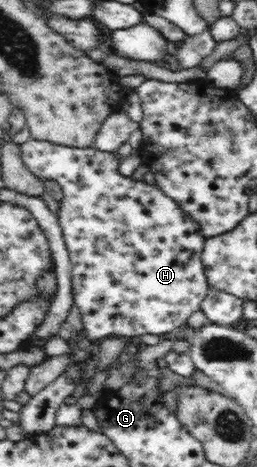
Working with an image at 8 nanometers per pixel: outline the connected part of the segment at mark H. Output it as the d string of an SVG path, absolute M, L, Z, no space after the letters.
M28 137L20 144L20 150L29 172L43 183L52 180L61 187L64 198L55 215L69 250L74 305L81 314L88 345L107 335L137 337L151 333L162 336L185 325L189 316L200 311L201 303L211 289L204 272L204 262L201 261L207 239L201 223L185 214L177 202L159 188L147 183L139 185L132 178L121 175L118 152L101 151L93 146L70 148Z

